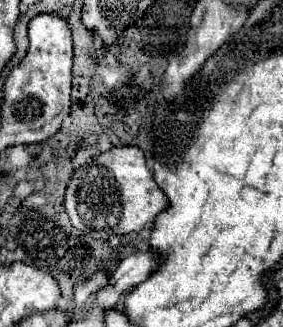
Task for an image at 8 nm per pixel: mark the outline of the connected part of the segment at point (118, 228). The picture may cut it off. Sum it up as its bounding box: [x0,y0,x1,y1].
[65,145,167,241]

